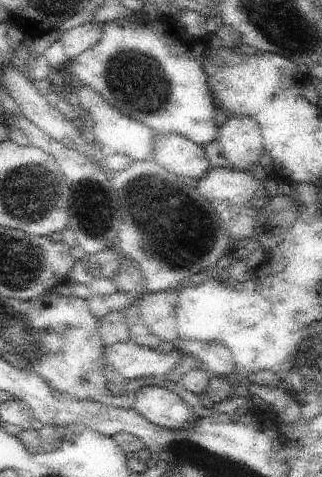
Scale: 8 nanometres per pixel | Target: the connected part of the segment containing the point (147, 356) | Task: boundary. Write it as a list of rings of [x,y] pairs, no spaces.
[[[134,340],[118,342],[104,348],[104,364],[114,368],[126,381],[143,377],[165,377],[182,360],[177,347],[170,352],[148,348]]]

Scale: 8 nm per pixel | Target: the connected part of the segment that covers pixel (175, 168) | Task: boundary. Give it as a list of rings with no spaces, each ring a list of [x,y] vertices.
[[[156,133],[153,160],[181,179],[188,177],[200,181],[211,170],[204,148],[180,134]]]

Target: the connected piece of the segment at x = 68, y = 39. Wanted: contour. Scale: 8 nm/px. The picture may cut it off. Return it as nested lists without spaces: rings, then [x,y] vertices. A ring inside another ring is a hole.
[[[88,22],[82,24],[82,26],[63,31],[60,41],[64,46],[66,57],[72,60],[82,52],[92,48],[92,46],[96,46],[102,38],[102,26],[104,26],[104,23]]]

